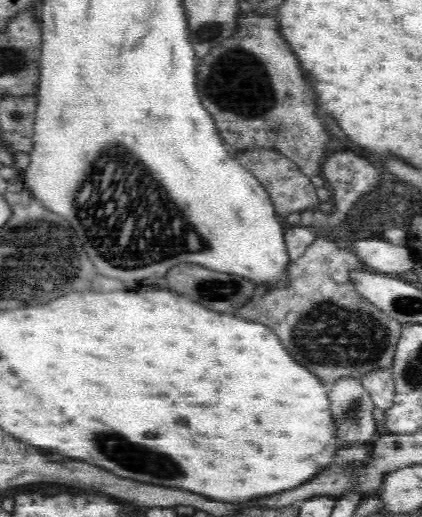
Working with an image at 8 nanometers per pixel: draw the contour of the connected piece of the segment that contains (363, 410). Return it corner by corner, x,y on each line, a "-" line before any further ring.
342,377
327,386
336,435
342,445
349,448
354,444
367,444
374,440
378,435
376,421
372,416
375,405
360,378

